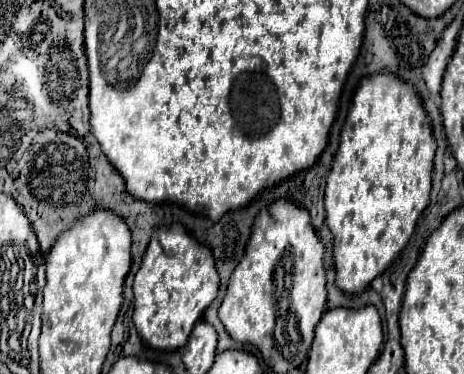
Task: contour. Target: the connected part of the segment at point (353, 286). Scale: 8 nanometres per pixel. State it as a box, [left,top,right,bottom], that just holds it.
[325,72,435,294]

